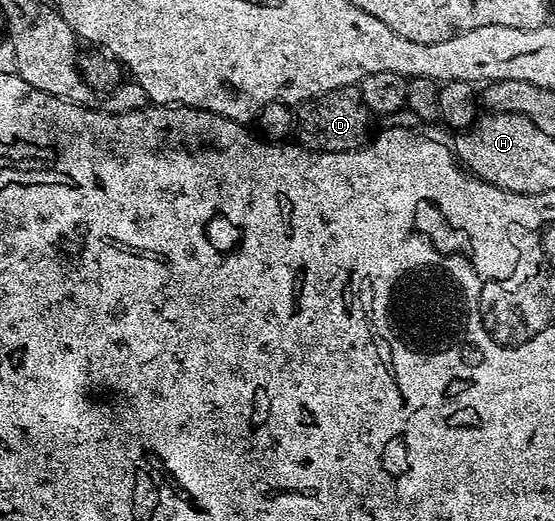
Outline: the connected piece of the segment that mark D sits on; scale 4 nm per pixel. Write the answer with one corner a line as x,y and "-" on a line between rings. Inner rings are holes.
342,86
298,103
294,116
294,137
298,145
307,150
357,150
360,146
368,145
373,134
371,110
365,100
361,100
358,88
350,86

